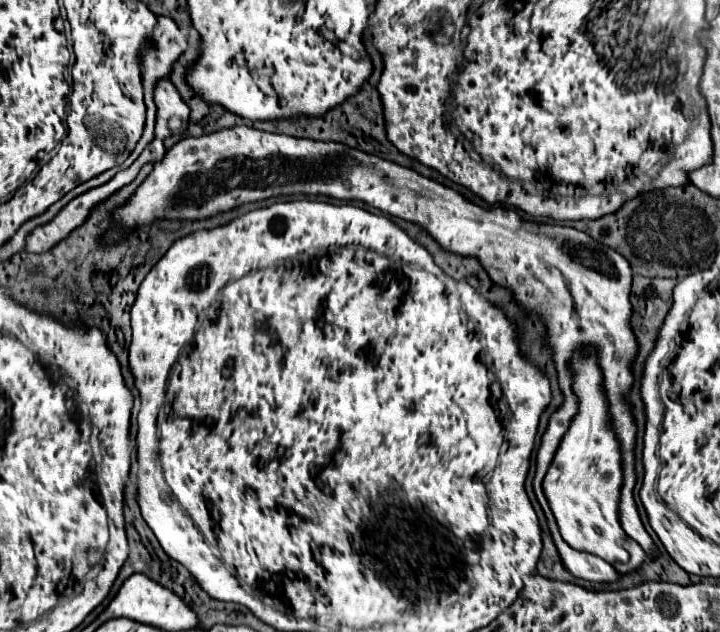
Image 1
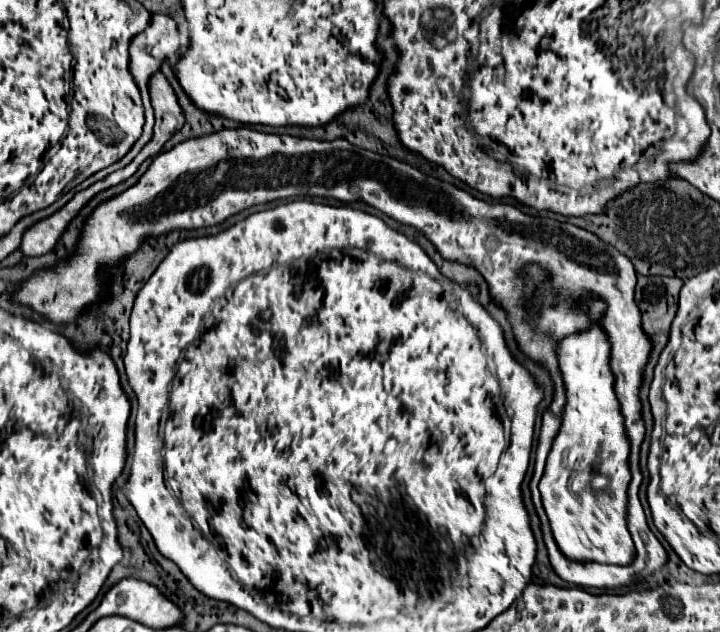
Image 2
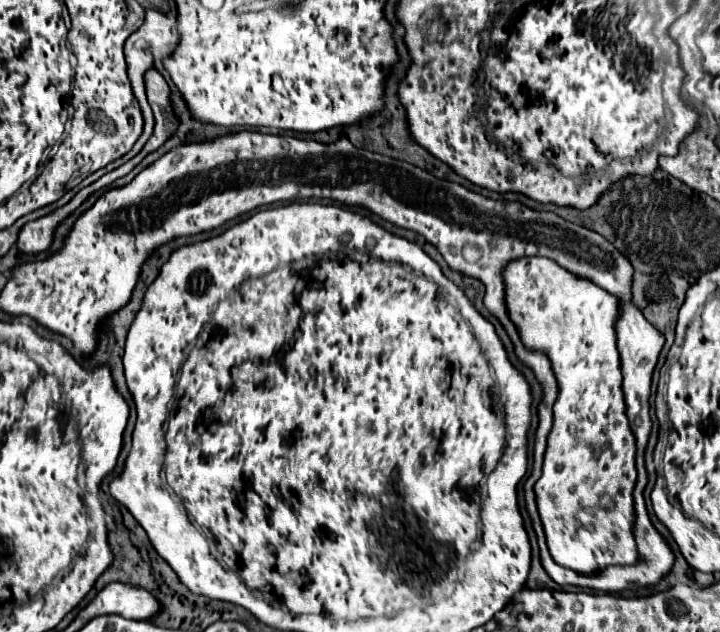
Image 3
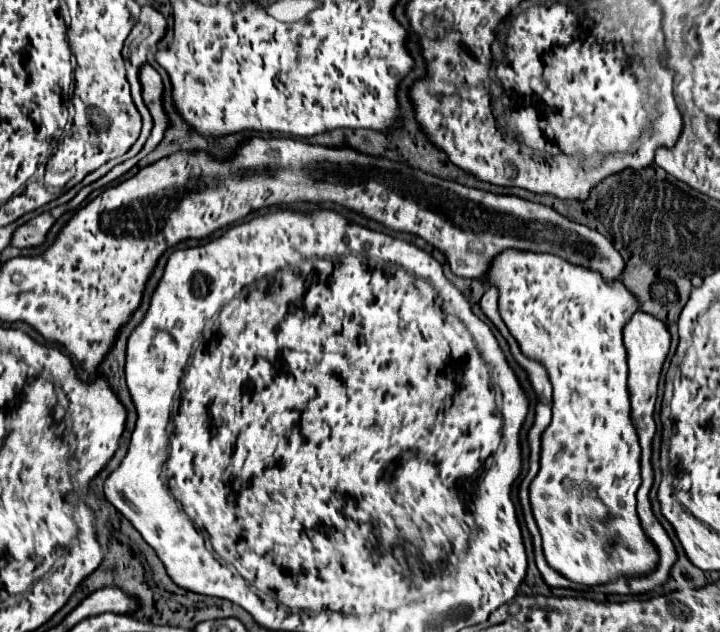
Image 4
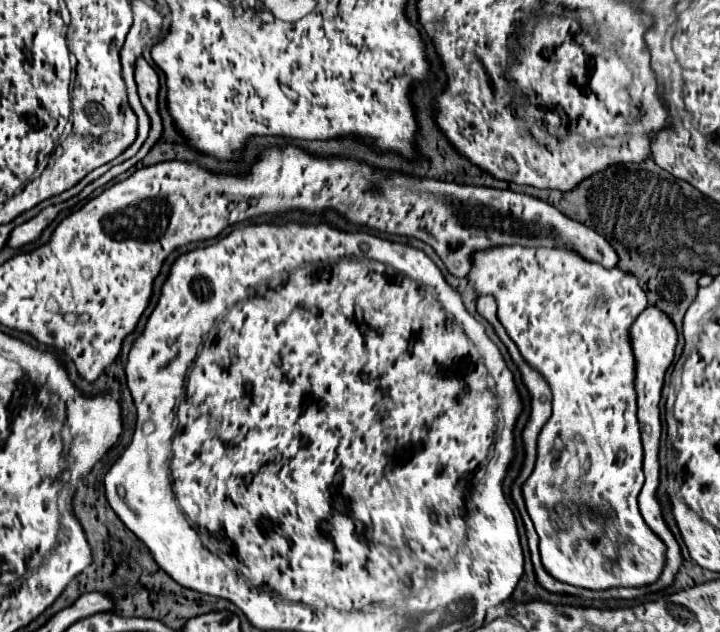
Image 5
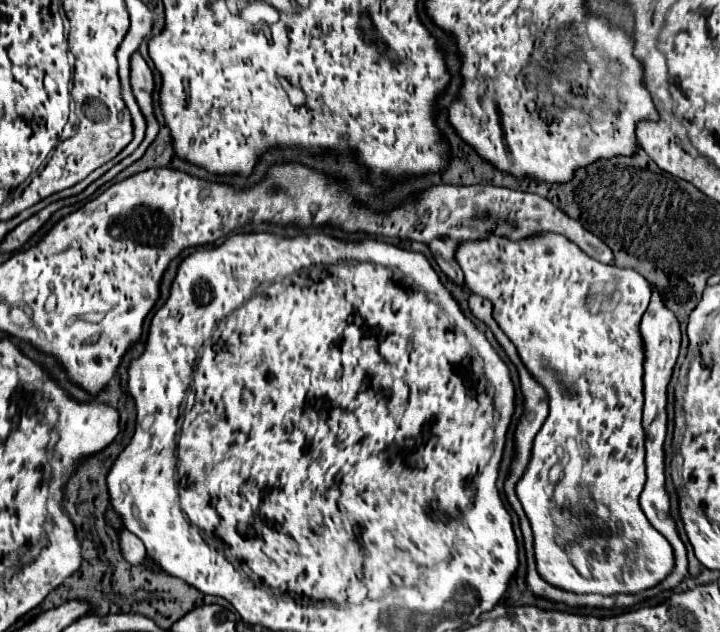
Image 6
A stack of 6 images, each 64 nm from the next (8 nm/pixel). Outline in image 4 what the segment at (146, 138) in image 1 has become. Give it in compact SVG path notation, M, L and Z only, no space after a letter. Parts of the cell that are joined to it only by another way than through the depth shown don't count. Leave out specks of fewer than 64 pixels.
M142 6L140 12L140 20L136 24L136 28L132 28L130 36L124 42L124 62L126 62L126 70L128 70L128 82L132 86L132 96L134 96L134 104L138 108L138 112L142 114L142 132L152 130L152 118L148 116L148 108L142 100L142 86L140 86L140 68L148 62L148 52L152 48L152 44L160 42L166 36L168 30L168 22L166 18L154 10L152 6Z

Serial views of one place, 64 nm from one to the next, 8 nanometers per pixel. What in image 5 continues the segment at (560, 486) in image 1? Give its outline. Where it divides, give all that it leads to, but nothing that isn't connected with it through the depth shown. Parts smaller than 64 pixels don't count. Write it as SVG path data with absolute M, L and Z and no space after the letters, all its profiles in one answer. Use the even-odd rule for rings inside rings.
M500 246L500 248L490 248L490 250L484 250L484 252L478 252L476 254L476 258L472 258L472 270L470 270L470 274L468 274L468 278L470 278L470 282L474 284L474 288L476 288L476 292L480 292L480 294L492 294L494 298L496 298L496 302L498 302L498 318L500 318L500 322L504 324L504 328L506 328L506 332L510 334L510 338L516 342L516 346L518 346L518 350L520 350L520 354L524 356L524 360L528 362L528 364L532 364L532 366L536 366L538 368L538 372L542 372L544 376L546 376L546 382L550 384L550 388L552 388L552 394L554 394L554 400L552 400L552 418L550 418L550 422L542 428L542 432L540 432L540 436L538 436L538 460L536 460L536 468L534 468L534 472L532 472L532 476L528 478L528 482L524 484L524 500L526 500L526 508L528 508L528 514L530 514L530 518L532 518L532 522L534 522L534 526L536 526L536 532L540 534L540 554L542 554L542 564L544 564L544 568L548 570L548 574L552 574L556 580L560 580L560 582L566 582L566 584L572 584L572 586L578 586L578 588L588 588L588 590L608 590L608 588L634 588L634 586L648 586L648 584L652 584L652 582L656 582L658 580L658 576L660 576L660 572L662 572L662 568L664 568L664 552L666 552L666 548L664 548L664 544L660 542L660 538L656 536L656 534L652 534L650 532L650 528L644 524L644 518L640 516L640 512L638 512L638 502L636 502L636 498L638 498L638 494L640 494L640 488L642 488L642 484L644 484L644 474L642 474L642 440L640 440L640 428L638 428L638 420L636 420L636 396L634 396L634 388L632 388L632 378L634 378L634 360L632 360L632 348L630 348L630 340L628 340L628 328L632 326L632 322L638 318L638 314L646 308L646 296L644 296L644 290L640 288L640 284L638 284L638 280L636 280L636 276L632 276L632 274L626 274L626 272L622 272L622 270L618 270L618 268L614 268L614 270L606 270L606 268L602 268L600 264L592 264L592 262L588 262L588 260L584 260L584 258L580 258L580 256L576 256L574 252L568 252L566 248L524 248L524 246ZM566 442L574 442L576 444L576 450L578 450L578 460L580 460L580 468L582 468L582 472L590 472L592 474L592 478L596 478L596 488L598 490L602 490L602 502L606 502L604 506L604 512L602 514L592 514L592 512L586 512L586 510L574 510L574 508L568 508L568 506L562 506L562 518L560 518L560 512L556 514L556 508L560 506L560 486L562 486L562 482L566 480L566 470L564 470L564 466L566 466L566 450L564 450L564 446L566 446Z

